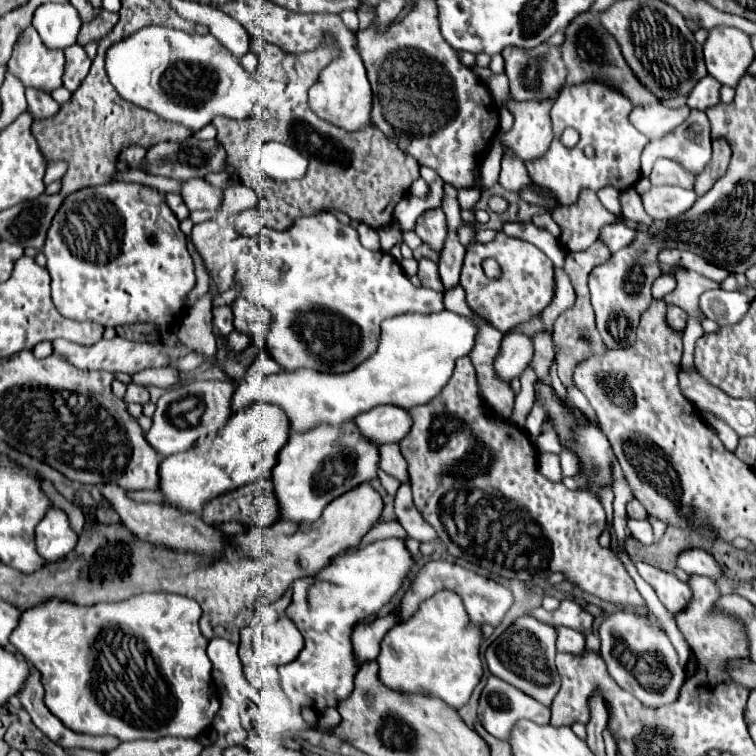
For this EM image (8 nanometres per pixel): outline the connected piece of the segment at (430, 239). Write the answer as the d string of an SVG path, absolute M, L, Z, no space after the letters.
M440 208L436 210L426 210L418 220L416 220L416 234L420 236L422 242L430 244L436 252L444 246L444 236L448 234L446 228L446 216Z

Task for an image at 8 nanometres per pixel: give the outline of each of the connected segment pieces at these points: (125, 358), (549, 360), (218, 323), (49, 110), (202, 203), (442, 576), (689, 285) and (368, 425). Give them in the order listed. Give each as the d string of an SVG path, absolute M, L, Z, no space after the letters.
M112 338L112 340L100 340L92 346L80 346L80 344L72 344L68 340L54 340L54 352L62 354L72 366L80 368L80 370L106 370L106 372L124 372L124 374L136 374L140 370L146 368L162 368L170 364L170 358L178 358L178 356L186 356L188 350L184 344L180 344L178 348L168 348L162 344L140 344L140 342L130 342L126 338Z
M536 334L534 338L534 348L536 348L536 352L534 352L534 358L532 358L532 366L534 366L534 370L536 370L536 374L538 374L538 378L542 378L542 380L546 380L548 378L548 374L550 374L550 368L552 368L552 364L556 362L556 344L554 344L554 340L552 340L552 336L550 334Z
M221 306L220 308L213 308L213 321L220 334L228 335L232 330L233 326L233 314L230 306Z
M26 88L26 100L28 100L28 112L36 118L48 118L54 116L60 108L60 104L44 90Z
M190 178L182 182L180 196L188 210L218 210L222 200L222 192L202 178Z
M430 560L420 568L420 572L416 574L410 590L404 594L404 600L402 600L402 606L400 606L400 618L408 620L416 612L420 602L424 602L430 594L436 594L440 590L452 590L452 592L460 594L462 600L464 600L464 606L468 610L470 620L476 622L476 624L498 626L502 622L502 618L506 616L506 612L514 604L514 594L506 586L494 582L492 578L480 576L472 570L466 570L466 568L462 568L458 564L452 564L452 562L446 562L446 560Z
M680 270L676 272L676 280L678 280L678 286L676 290L672 290L670 294L666 294L662 300L666 304L676 304L676 306L684 306L686 312L690 312L692 316L698 312L698 298L704 290L710 290L710 288L718 288L716 282L692 272L692 270Z
M394 404L376 406L370 412L356 416L354 422L360 432L364 432L370 440L376 440L376 444L400 442L412 428L410 410Z

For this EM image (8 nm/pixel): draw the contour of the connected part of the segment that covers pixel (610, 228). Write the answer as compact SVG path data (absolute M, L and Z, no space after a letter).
M604 224L598 232L598 240L610 250L610 254L628 246L632 236L636 236L636 230L628 228L628 224Z

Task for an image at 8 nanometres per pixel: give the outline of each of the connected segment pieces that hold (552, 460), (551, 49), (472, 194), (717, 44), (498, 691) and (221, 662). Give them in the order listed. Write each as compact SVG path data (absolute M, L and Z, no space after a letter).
M540 454L540 472L554 482L562 482L562 468L560 468L560 456L556 454Z
M542 44L536 46L532 50L524 50L524 48L516 48L516 46L508 46L502 52L504 60L506 60L506 76L510 80L510 94L514 100L522 102L522 100L546 100L546 98L556 98L558 92L562 90L560 86L564 84L564 76L566 66L562 60L562 50L560 46L550 46L550 44Z
M466 188L466 190L458 192L458 204L460 204L462 210L474 208L474 204L478 202L478 198L480 198L480 190L478 188Z
M716 26L704 44L706 68L724 86L736 86L754 60L750 36L738 28Z
M488 676L478 704L478 722L484 726L484 730L500 740L508 740L512 726L520 718L548 724L550 710L524 696L524 692L512 688L504 680Z
M218 638L208 644L208 656L216 670L220 670L226 678L226 682L240 682L242 680L242 664L238 658L238 644L226 642Z

